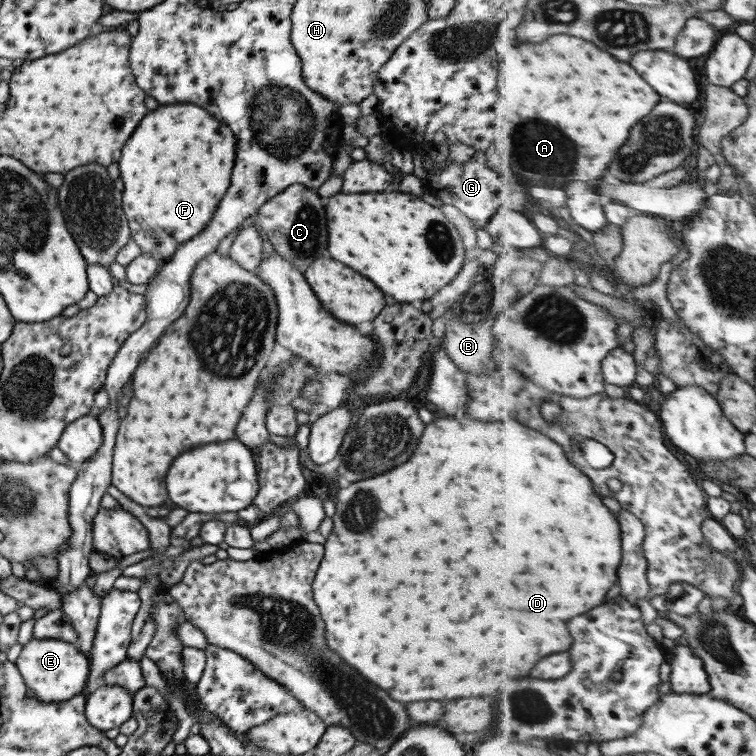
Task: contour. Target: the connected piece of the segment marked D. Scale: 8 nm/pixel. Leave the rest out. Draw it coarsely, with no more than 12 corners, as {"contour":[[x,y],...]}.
{"contour":[[437,418],[339,488],[325,642],[493,694],[605,602],[620,520],[557,442]]}

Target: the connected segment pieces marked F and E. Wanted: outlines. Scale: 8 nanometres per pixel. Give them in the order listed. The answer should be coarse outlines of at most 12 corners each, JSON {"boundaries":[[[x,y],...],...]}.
{"boundaries":[[[193,103],[117,162],[141,254],[165,262],[229,186],[231,130]],[[29,640],[14,661],[41,702],[86,686],[89,661],[76,644]]]}

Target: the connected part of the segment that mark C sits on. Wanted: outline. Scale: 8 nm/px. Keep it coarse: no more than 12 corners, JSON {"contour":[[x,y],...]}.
{"contour":[[290,185],[253,218],[301,274],[325,254],[315,190]]}

